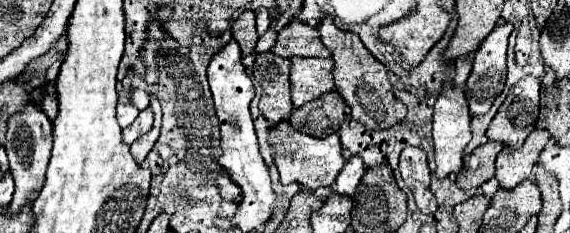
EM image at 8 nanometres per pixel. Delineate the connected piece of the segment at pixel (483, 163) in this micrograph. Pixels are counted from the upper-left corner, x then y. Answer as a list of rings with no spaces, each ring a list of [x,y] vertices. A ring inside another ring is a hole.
[[[481,145],[463,157],[463,169],[457,175],[459,189],[481,187],[495,175],[495,151],[481,151]]]

